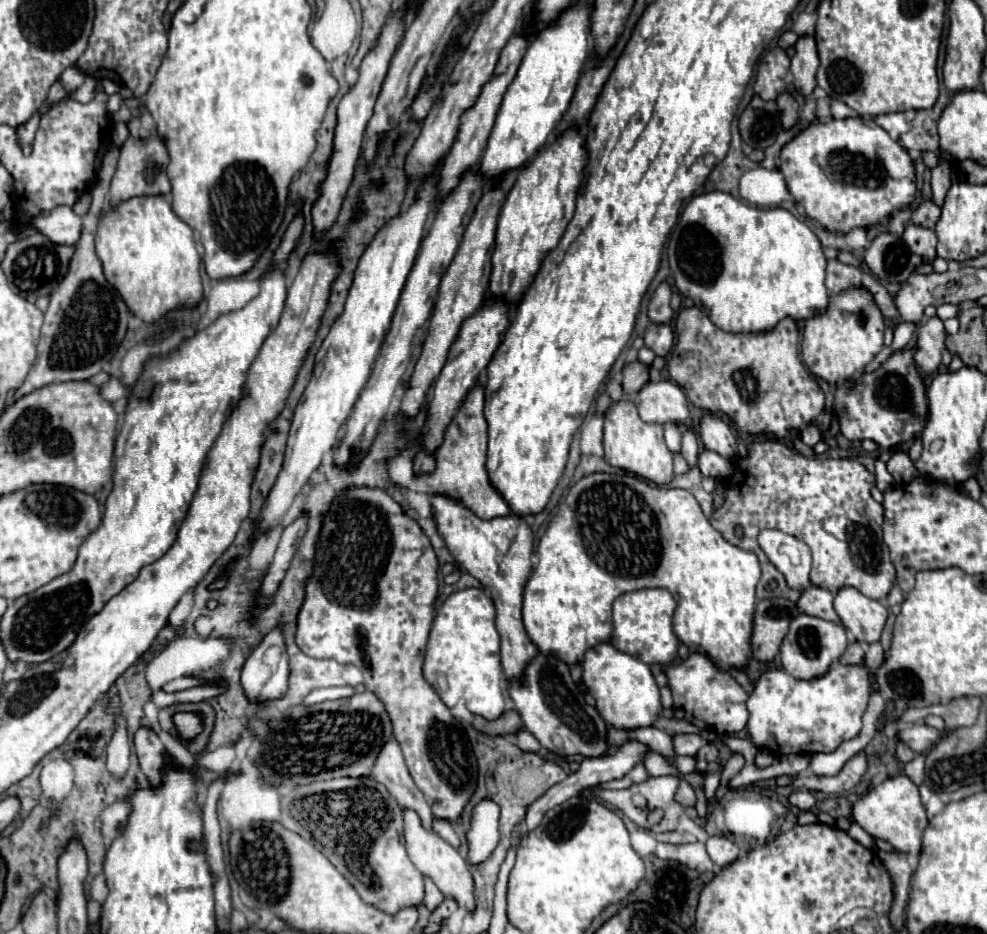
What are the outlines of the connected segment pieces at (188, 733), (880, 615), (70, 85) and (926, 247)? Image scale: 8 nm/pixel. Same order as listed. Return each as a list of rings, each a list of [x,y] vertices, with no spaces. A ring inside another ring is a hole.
[[[176,712],[172,716],[174,726],[178,730],[178,738],[184,742],[194,740],[202,730],[204,730],[204,720],[196,712]]]
[[[840,588],[834,596],[834,610],[840,616],[844,628],[852,632],[858,642],[878,642],[884,622],[888,618],[888,608],[864,596],[856,588]]]
[[[72,66],[72,68],[64,70],[64,74],[60,74],[60,82],[70,92],[70,90],[76,90],[84,82],[84,74],[80,74],[80,70],[76,70],[76,66]]]
[[[908,224],[906,230],[904,230],[904,236],[902,240],[906,242],[906,246],[922,256],[924,260],[932,262],[936,258],[936,232],[930,230],[930,228],[924,228],[924,226],[916,226],[916,224]]]

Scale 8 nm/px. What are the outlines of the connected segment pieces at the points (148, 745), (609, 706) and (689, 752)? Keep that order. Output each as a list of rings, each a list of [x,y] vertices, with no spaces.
[[[140,726],[134,734],[134,748],[138,754],[140,768],[148,778],[150,786],[158,786],[164,774],[164,744],[160,738],[146,726]]]
[[[600,642],[594,648],[586,650],[582,660],[582,680],[588,686],[590,694],[596,698],[596,710],[606,720],[608,726],[614,728],[638,728],[652,726],[660,704],[660,690],[652,680],[652,672],[648,664],[640,662],[636,656],[618,652],[610,642]]]
[[[700,734],[674,736],[674,750],[678,756],[694,756],[704,744],[706,744],[706,738],[702,738]]]

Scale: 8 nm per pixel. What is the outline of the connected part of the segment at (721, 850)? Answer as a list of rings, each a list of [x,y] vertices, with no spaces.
[[[710,836],[706,840],[706,850],[708,850],[708,856],[712,858],[712,862],[718,864],[720,868],[732,864],[740,854],[738,846],[726,836]]]

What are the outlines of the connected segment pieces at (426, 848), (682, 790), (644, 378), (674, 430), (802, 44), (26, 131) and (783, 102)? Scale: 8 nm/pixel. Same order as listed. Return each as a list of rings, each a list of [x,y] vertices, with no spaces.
[[[404,810],[404,840],[408,856],[412,858],[414,866],[424,874],[430,876],[432,882],[440,888],[440,892],[448,898],[456,898],[462,908],[474,906],[474,892],[472,892],[472,874],[468,870],[466,860],[458,854],[454,846],[450,846],[438,832],[428,830],[422,826],[420,816],[414,810]]]
[[[680,780],[680,788],[676,792],[676,802],[680,802],[682,806],[694,806],[694,802],[696,802],[694,788],[686,780]]]
[[[638,360],[626,364],[624,370],[622,370],[622,374],[624,374],[624,378],[622,378],[624,392],[636,394],[636,390],[640,390],[640,386],[644,386],[644,382],[648,382],[648,370],[650,370],[650,366],[646,366]]]
[[[668,422],[664,426],[664,438],[666,438],[666,446],[672,450],[672,452],[678,452],[680,450],[680,428],[674,424],[674,422]]]
[[[800,36],[794,48],[796,48],[796,54],[790,64],[794,86],[802,96],[808,96],[816,86],[816,70],[818,70],[818,54],[816,54],[814,36]]]
[[[36,112],[34,118],[30,118],[28,124],[20,126],[16,132],[18,132],[18,140],[20,144],[30,144],[34,140],[34,134],[36,134],[36,128],[38,128],[38,120],[40,120],[40,114]]]
[[[782,92],[778,98],[776,98],[776,104],[778,104],[778,110],[780,110],[780,122],[784,128],[792,128],[796,118],[798,118],[798,102],[794,100],[792,94],[788,92]]]

